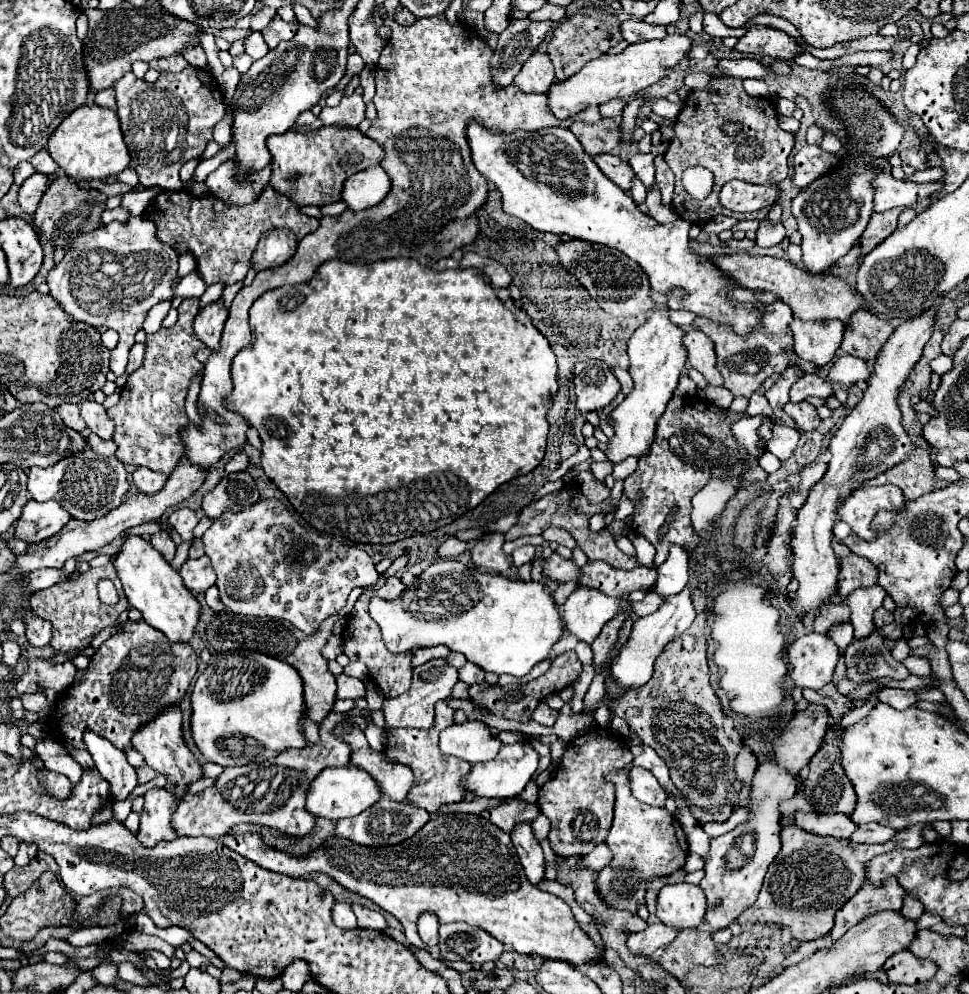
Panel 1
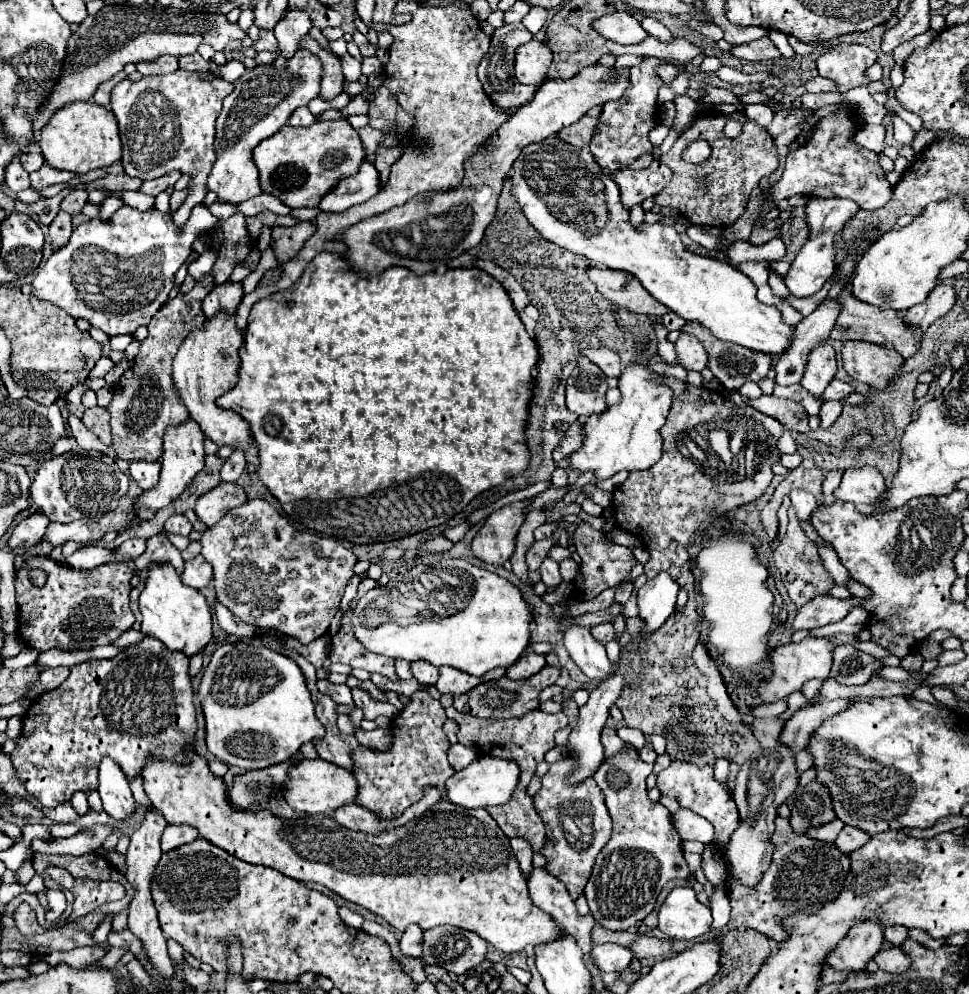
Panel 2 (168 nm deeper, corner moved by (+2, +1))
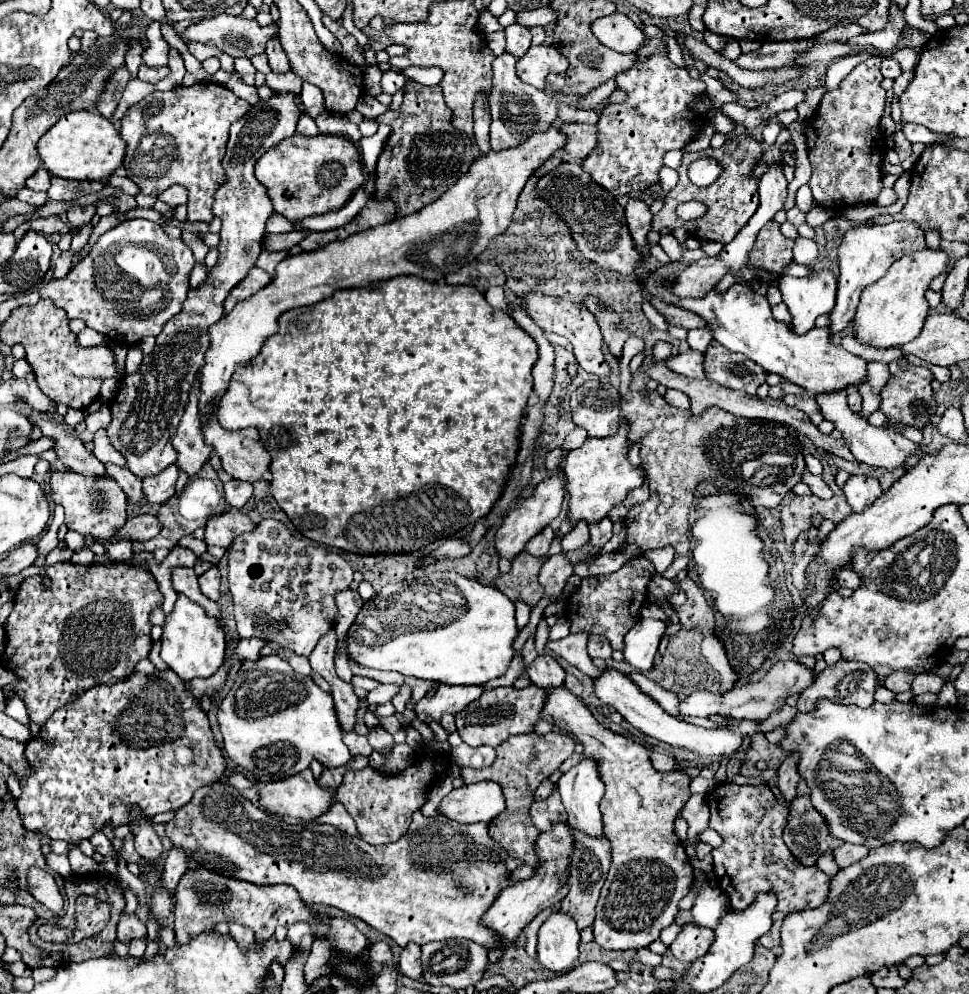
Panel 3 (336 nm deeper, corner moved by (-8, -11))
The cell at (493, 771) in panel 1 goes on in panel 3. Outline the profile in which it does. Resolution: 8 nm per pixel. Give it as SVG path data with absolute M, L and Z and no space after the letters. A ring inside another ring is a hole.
M494 781L462 785L454 789L438 807L438 813L462 825L490 823L506 809L502 787Z

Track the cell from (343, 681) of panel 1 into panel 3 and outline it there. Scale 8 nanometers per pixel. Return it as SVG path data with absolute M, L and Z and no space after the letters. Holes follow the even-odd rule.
M382 727L372 729L372 731L368 733L368 741L370 741L370 745L374 747L374 751L378 751L380 755L386 755L386 753L390 753L390 751L394 749L394 739L392 739L392 735L390 735L388 731L384 731Z

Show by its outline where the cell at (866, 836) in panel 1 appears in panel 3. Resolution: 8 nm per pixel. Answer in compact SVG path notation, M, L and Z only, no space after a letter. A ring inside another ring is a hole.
M844 843L844 845L840 845L838 849L834 849L832 853L834 853L834 861L836 861L836 865L842 869L842 867L848 867L848 865L860 861L862 857L866 857L866 855L868 855L868 849L866 849L864 845Z

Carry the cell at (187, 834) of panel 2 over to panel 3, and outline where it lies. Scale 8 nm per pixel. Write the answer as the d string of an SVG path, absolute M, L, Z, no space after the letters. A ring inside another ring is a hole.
M172 847L168 851L168 857L166 857L166 863L164 863L164 873L162 873L162 885L170 895L176 893L178 881L186 873L186 867L188 867L186 853L180 847Z

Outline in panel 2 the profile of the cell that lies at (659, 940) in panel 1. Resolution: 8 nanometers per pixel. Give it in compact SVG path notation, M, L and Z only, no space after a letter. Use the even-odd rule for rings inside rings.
M606 943L606 945L596 945L592 949L592 957L596 961L596 965L602 971L624 971L628 969L630 961L634 959L634 953L624 947L624 945L616 945L616 943Z

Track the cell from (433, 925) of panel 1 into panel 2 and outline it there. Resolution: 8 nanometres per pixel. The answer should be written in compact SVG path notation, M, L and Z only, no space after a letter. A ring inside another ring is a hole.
M408 925L408 929L404 931L402 939L400 939L400 949L404 955L410 957L420 957L420 941L424 937L424 929L420 929L418 925Z

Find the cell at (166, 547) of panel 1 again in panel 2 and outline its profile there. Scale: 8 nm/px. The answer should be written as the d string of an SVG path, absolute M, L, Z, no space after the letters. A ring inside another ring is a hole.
M154 535L154 537L148 539L148 547L146 547L144 555L141 555L135 560L138 573L131 579L130 584L132 588L139 585L140 573L144 569L144 565L150 563L150 561L156 561L156 563L172 563L178 575L184 569L184 559L182 559L180 551L164 535Z

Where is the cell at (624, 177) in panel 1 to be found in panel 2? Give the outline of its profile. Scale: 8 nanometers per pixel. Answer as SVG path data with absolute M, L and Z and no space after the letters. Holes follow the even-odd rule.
M654 159L648 169L620 169L610 177L620 187L624 207L632 209L632 205L642 203L648 195L662 191L672 179L672 171L664 163Z

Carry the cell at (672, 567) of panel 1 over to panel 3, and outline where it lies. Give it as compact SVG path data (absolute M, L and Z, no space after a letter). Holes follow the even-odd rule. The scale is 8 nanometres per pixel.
M640 619L626 635L624 661L638 671L648 671L654 665L654 657L658 653L658 645L664 633L664 621Z

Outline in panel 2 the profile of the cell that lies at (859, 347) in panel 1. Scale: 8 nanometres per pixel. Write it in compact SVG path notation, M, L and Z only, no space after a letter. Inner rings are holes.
M846 341L842 345L842 363L846 373L856 381L882 389L900 369L904 359L894 349L884 349L868 341Z

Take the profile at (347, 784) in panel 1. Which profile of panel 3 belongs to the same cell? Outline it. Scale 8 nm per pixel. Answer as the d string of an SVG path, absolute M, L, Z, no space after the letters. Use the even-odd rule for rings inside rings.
M310 769L288 777L286 781L272 781L260 787L258 803L272 815L290 815L298 819L316 819L326 813L334 797L332 789L322 789L312 777Z

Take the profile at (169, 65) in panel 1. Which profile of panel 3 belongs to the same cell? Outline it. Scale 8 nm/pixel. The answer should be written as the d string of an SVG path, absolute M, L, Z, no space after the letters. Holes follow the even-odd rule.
M140 65L138 79L154 85L154 83L158 83L160 79L164 79L168 73L170 73L168 67L148 67L148 65Z

